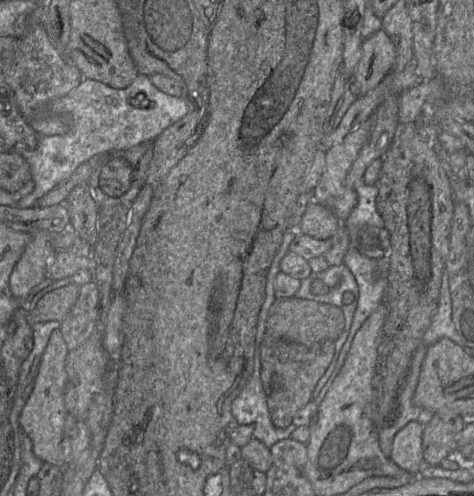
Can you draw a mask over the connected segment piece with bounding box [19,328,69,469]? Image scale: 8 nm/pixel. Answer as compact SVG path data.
M60 328L53 330L43 353L39 371L33 390L23 407L19 423L23 431L31 439L34 454L43 462L65 468L68 466L63 460L60 443L64 437L64 425L68 415L64 403L64 389L67 382L65 362L69 349L61 334Z

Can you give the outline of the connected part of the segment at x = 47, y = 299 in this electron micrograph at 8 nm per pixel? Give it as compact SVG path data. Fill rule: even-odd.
M67 284L46 293L27 315L27 321L32 326L37 322L61 322L76 303L80 286Z

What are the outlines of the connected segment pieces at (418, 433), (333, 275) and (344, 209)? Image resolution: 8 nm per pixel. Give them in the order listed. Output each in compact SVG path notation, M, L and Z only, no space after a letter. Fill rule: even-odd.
M418 420L406 424L394 436L389 459L401 469L418 475L423 467L422 436L424 425Z
M344 263L336 266L329 266L328 269L322 272L312 272L309 277L300 280L300 287L295 293L294 298L313 300L339 307L343 312L345 320L344 330L335 341L333 358L312 392L313 399L319 394L320 390L331 376L332 370L334 370L335 362L338 360L340 350L351 328L358 296L359 290L355 277ZM316 279L322 280L329 287L329 292L327 294L314 295L311 292L311 284Z
M369 118L347 134L342 142L325 152L325 169L313 191L314 200L330 209L341 222L345 222L348 219L357 205L358 196L356 190L346 186L345 179L352 164L369 138L371 126L372 119Z

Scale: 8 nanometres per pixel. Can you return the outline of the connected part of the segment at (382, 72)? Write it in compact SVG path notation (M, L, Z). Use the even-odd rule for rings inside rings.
M383 29L379 30L372 36L363 39L361 59L353 73L353 77L359 84L360 96L363 96L373 90L383 80L383 78L390 73L390 70L395 64L395 59L395 46Z

